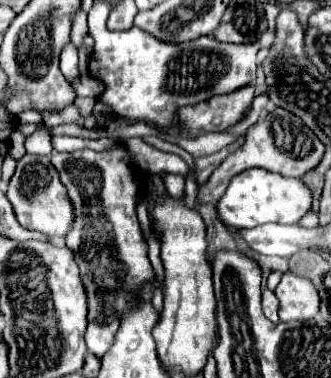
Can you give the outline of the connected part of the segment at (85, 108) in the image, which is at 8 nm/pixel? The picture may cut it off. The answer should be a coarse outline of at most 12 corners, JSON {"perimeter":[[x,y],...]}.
{"perimeter":[[76,97],[74,105],[83,120],[92,115],[96,99]]}

